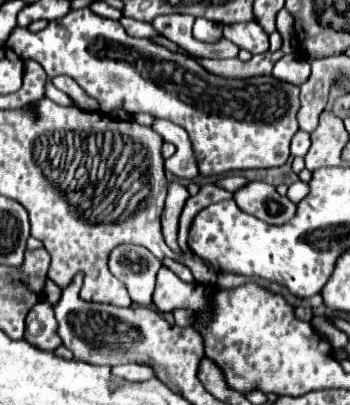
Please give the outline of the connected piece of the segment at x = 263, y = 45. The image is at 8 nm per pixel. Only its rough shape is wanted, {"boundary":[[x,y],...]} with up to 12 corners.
{"boundary":[[257,22],[223,28],[223,36],[251,54],[269,50],[269,36]]}

